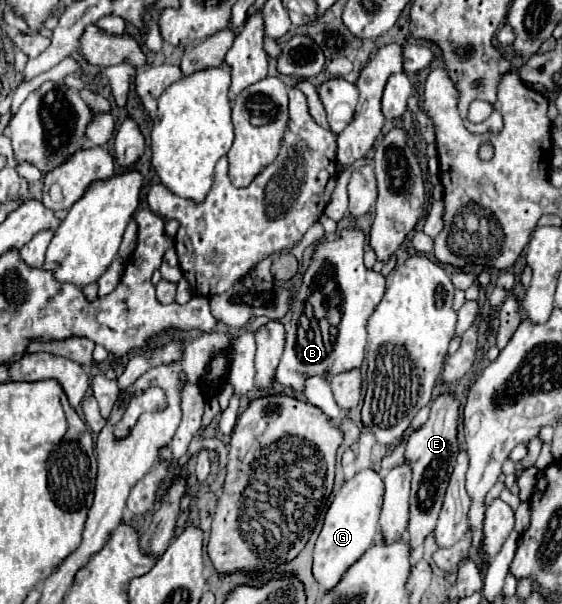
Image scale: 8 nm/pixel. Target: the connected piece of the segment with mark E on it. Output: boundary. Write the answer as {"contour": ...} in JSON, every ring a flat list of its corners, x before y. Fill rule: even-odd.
{"contour":[[452,392,438,394,430,402,430,418,410,436,406,446,406,458,410,458,410,464,412,464,412,494,410,494,410,524,408,524,412,550,420,546,424,538,434,530,438,512,442,508,442,498,460,452,458,408,460,408,460,402,456,394]]}

